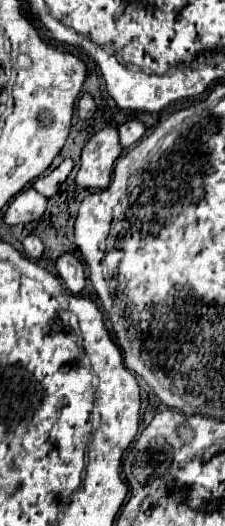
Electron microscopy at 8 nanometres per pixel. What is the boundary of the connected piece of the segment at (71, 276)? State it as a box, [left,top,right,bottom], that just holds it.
[56,253,86,295]

